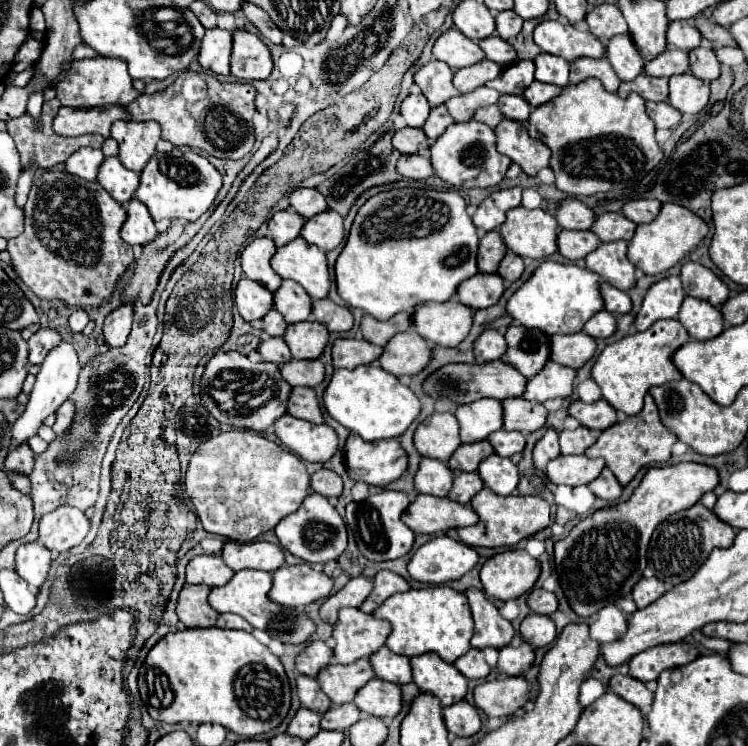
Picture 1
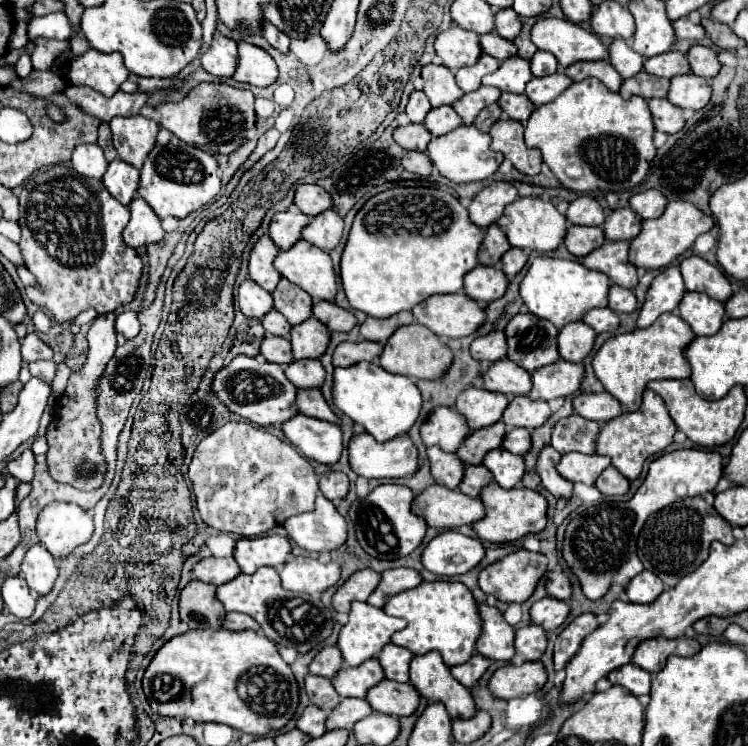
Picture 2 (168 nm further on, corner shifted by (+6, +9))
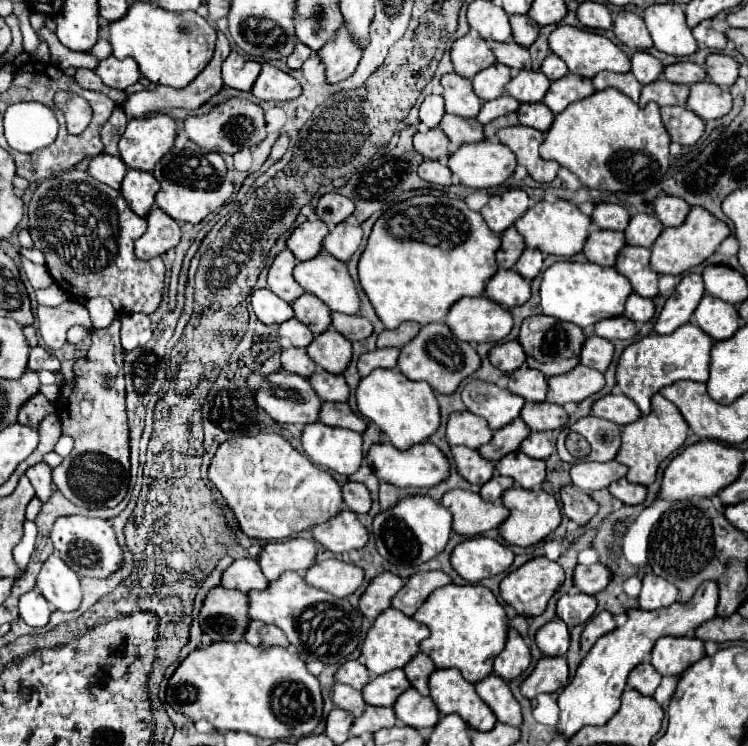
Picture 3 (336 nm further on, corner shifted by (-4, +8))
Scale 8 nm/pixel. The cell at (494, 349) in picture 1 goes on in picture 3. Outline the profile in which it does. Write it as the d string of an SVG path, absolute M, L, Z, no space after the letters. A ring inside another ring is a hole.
M508 341L508 343L496 345L490 351L490 363L510 375L510 373L514 373L514 369L518 369L526 363L526 353L518 341Z

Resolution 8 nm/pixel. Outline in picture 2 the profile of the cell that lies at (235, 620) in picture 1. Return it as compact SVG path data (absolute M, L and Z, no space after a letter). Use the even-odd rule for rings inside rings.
M228 612L222 620L222 628L226 630L260 630L256 620L252 620L248 614L238 614L238 612Z

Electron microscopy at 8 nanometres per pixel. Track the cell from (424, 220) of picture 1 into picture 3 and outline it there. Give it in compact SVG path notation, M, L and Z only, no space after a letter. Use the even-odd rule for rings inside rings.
M418 195L390 207L374 225L368 245L358 263L360 285L374 305L380 321L386 329L396 329L404 321L416 321L428 325L444 321L448 309L462 297L480 297L488 279L498 271L496 251L500 237L488 229L482 215L468 209L458 197L434 197Z

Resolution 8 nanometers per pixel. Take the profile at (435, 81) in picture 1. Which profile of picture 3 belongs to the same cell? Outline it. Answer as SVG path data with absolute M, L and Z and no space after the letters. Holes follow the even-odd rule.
M448 73L442 77L442 87L446 113L472 119L478 115L478 109L482 109L482 99L474 93L470 79L464 79L456 73Z

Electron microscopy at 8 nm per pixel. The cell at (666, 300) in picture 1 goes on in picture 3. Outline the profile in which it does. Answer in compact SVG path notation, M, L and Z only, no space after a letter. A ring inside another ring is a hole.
M698 273L684 275L680 285L676 287L674 295L666 301L658 321L654 325L654 331L660 335L674 333L680 325L690 321L690 315L694 313L694 309L698 307L702 297L704 297L702 275L698 275Z

